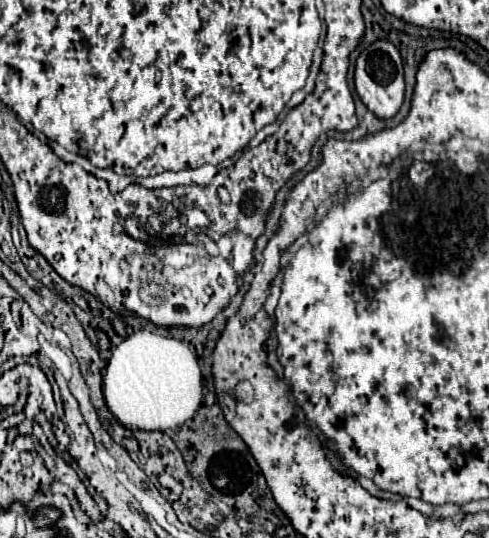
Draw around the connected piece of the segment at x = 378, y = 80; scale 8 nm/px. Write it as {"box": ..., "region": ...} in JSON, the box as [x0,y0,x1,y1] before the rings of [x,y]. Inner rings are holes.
{"box":[354,40,404,118],"region":[[[376,40],[360,52],[354,68],[354,86],[360,100],[378,118],[392,118],[398,112],[404,100],[404,70],[402,70],[400,52],[390,40]]]}

